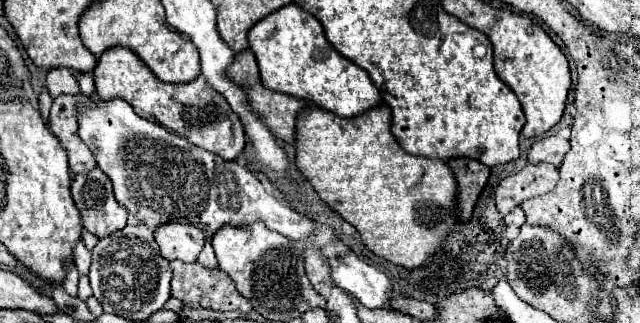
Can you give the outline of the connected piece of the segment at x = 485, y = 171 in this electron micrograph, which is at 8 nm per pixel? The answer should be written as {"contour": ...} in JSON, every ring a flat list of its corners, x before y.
{"contour":[[450,158,448,166,452,168,456,182,458,182,460,218,470,220,474,204,488,182,490,168,478,160,472,160,472,158]]}

